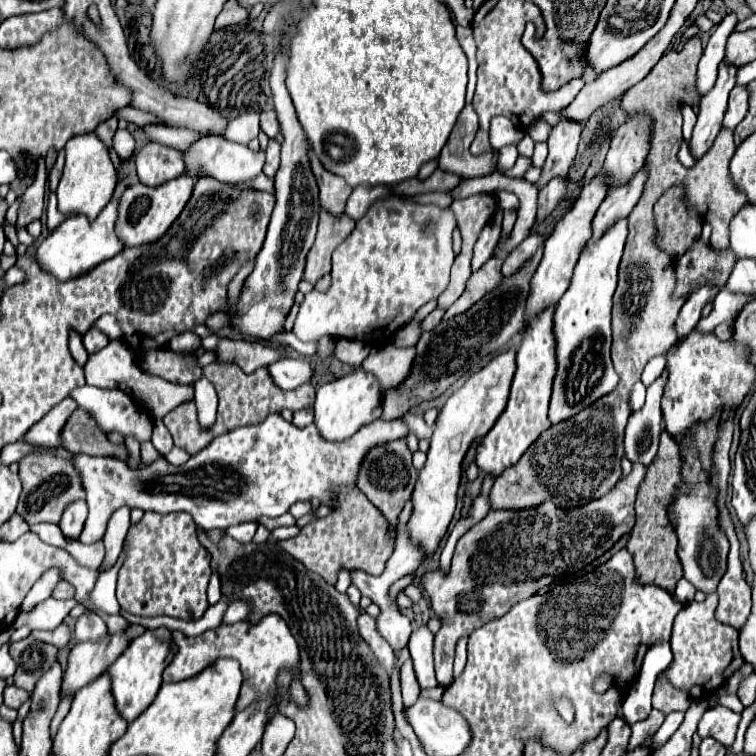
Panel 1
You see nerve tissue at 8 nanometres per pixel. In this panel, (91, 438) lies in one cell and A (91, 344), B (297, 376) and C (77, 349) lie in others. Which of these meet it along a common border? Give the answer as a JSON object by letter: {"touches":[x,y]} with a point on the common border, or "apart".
{"A":"apart","B":"apart","C":"apart"}

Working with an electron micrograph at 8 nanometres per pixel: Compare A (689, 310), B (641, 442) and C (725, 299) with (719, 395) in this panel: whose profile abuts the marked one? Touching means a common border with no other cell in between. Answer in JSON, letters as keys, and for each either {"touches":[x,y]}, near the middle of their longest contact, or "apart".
{"A":{"touches":[687,335]},"B":{"touches":[661,399]},"C":{"touches":[703,332]}}

